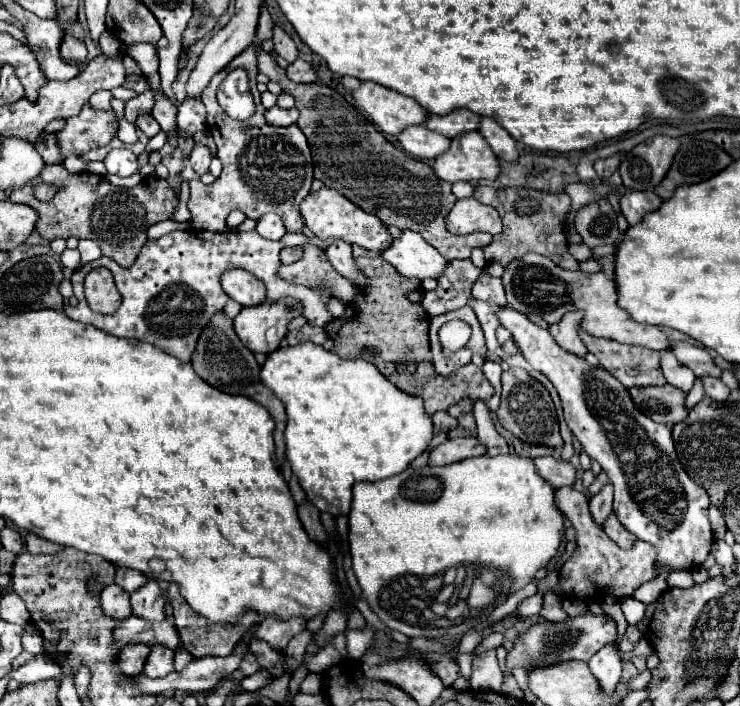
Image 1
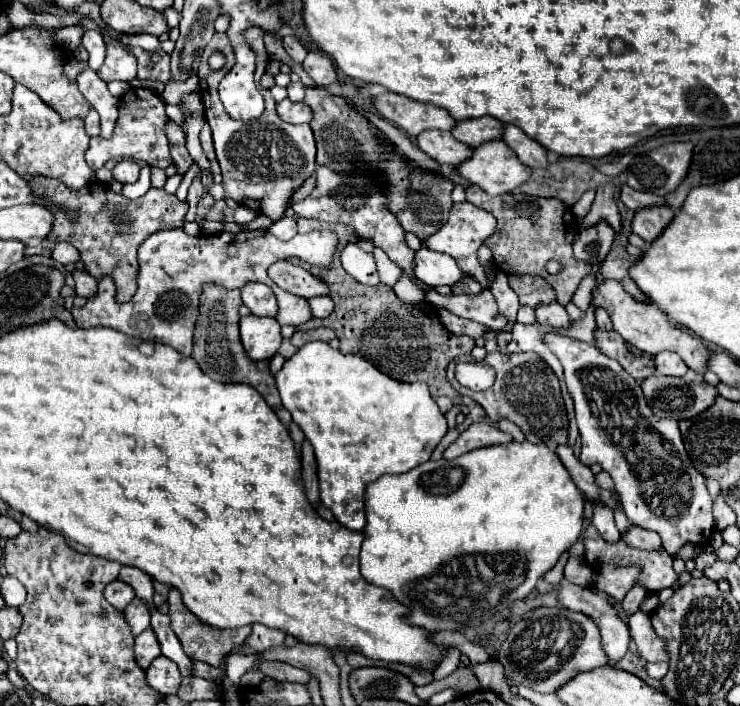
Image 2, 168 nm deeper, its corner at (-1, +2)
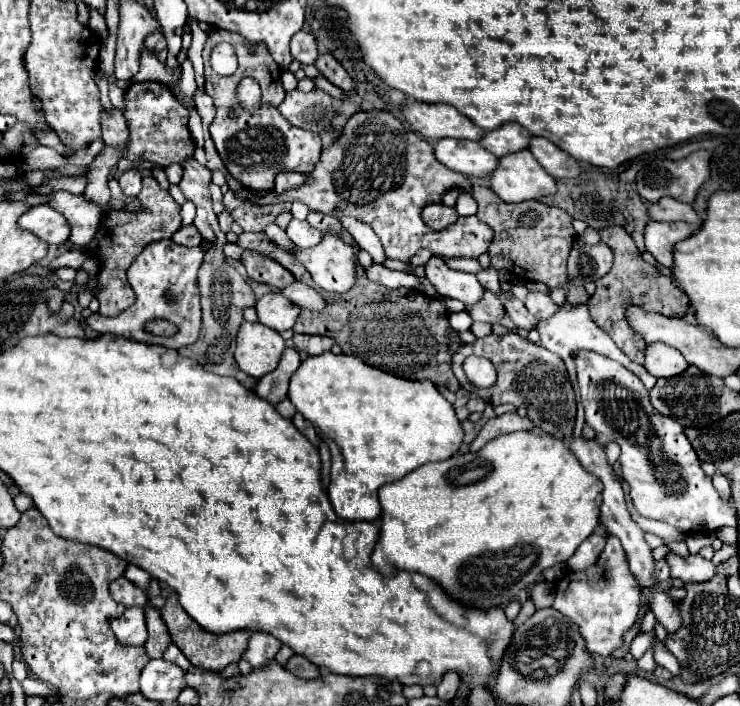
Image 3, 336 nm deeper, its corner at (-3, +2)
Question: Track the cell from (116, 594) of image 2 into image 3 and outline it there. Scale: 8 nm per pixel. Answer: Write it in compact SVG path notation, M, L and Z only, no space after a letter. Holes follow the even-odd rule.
M124 576L116 578L110 584L110 594L112 594L112 598L116 602L120 602L124 606L140 606L140 608L144 608L146 600L148 600L148 596L144 594L144 590L140 590L136 584L132 584L130 580L126 580Z

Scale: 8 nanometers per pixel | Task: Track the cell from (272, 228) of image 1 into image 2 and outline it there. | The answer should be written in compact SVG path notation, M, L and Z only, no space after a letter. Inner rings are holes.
M282 218L278 222L272 222L272 226L268 228L268 232L274 234L278 240L290 240L298 232L296 220L294 218Z

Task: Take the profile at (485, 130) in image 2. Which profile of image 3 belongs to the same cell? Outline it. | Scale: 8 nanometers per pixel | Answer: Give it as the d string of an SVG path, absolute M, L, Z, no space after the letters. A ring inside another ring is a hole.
M510 122L510 124L504 124L502 128L498 130L490 130L484 134L484 138L480 140L480 144L492 152L494 156L502 158L504 154L514 154L514 152L520 152L520 150L526 150L528 148L528 142L530 142L532 134L528 130L524 130L520 124L516 122Z

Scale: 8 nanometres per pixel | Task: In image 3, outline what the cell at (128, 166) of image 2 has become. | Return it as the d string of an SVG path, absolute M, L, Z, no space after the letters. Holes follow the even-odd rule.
M126 170L118 178L118 184L126 196L138 196L142 190L142 174L138 170Z

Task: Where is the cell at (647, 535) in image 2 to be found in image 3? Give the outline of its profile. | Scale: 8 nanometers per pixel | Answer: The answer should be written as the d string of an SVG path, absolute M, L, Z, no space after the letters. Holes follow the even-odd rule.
M668 552L666 556L670 564L670 576L680 578L684 584L686 582L708 582L716 576L716 564L710 560L704 560L700 554L696 556L676 556L674 552Z

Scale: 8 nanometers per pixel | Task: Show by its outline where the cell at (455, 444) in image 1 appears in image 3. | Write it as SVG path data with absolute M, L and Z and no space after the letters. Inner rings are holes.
M516 412L512 414L502 414L502 416L496 416L492 420L486 422L486 426L480 430L480 434L476 436L476 440L472 442L470 450L472 452L478 452L482 446L486 446L490 440L502 436L502 434L510 434L510 432L518 432L518 430L532 430L532 422L528 416L518 416Z

